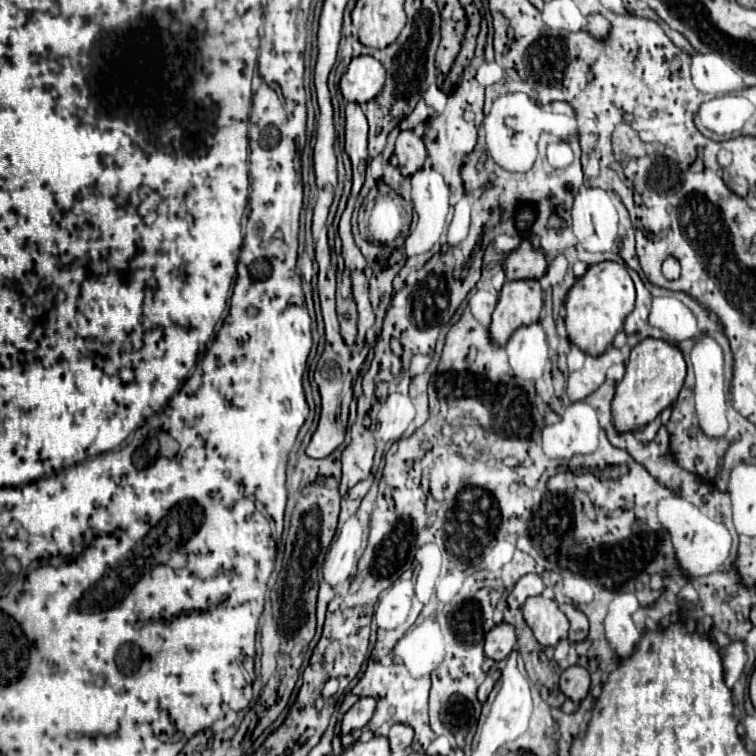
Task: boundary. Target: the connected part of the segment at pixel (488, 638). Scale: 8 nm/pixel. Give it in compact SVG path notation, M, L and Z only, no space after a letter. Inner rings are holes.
M507 623L495 625L487 635L485 635L485 657L493 659L493 661L501 661L505 659L515 645L517 637L515 637L515 629Z

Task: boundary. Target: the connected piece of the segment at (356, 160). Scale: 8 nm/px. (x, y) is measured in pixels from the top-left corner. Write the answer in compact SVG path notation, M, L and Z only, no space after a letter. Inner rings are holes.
M357 103L345 105L345 151L353 163L353 189L349 201L357 199L367 167L367 119Z

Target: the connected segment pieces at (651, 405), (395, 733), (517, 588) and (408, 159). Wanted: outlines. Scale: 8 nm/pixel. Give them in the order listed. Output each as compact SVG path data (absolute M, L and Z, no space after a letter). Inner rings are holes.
M645 339L639 341L631 349L631 357L627 361L625 377L617 383L617 391L613 397L613 419L617 429L641 429L651 423L665 407L673 405L685 381L685 359L677 345L659 341L659 339Z
M395 723L395 725L391 727L391 731L389 731L387 737L389 737L391 749L397 751L397 749L409 747L411 741L413 741L413 735L415 735L415 731L413 731L409 725L405 725L405 723Z
M525 575L521 577L517 583L515 583L512 592L510 593L507 602L510 607L520 607L527 601L527 597L533 597L533 595L541 595L545 589L543 581L539 575Z
M401 131L395 143L395 155L399 159L399 169L403 175L413 175L421 169L427 151L421 137L417 137L413 131Z

